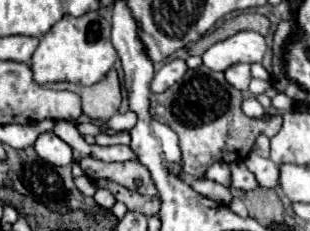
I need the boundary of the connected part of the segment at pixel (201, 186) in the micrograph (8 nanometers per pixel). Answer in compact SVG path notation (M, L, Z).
M183 174L183 180L187 180L187 184L191 184L199 194L203 194L203 196L215 200L215 202L231 204L231 200L233 200L231 190L225 188L225 186L221 186L221 184L217 184L217 182L213 182L213 180L207 180L207 178L195 180L195 178L189 176L189 174Z

